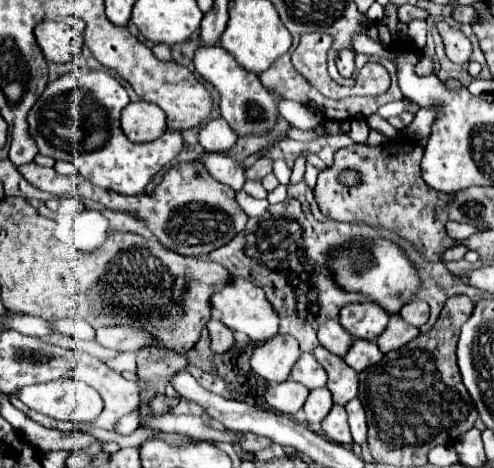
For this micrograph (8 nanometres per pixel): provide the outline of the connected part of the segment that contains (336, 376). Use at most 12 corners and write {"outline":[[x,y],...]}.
{"outline":[[318,347],[314,355],[328,373],[334,403],[358,393],[358,377],[342,357]]}

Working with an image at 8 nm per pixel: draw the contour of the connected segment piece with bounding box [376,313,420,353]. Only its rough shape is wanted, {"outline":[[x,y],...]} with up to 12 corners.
{"outline":[[400,313],[390,315],[388,327],[378,337],[382,353],[400,349],[418,329]]}

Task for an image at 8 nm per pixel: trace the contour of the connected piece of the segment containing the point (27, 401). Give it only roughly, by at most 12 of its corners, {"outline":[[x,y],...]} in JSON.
{"outline":[[74,379],[28,385],[31,410],[72,423],[102,411],[98,391]]}

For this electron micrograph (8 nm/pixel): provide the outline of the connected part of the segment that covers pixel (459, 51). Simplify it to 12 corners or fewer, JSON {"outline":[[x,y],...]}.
{"outline":[[438,21],[448,59],[468,63],[472,43],[458,27]]}

